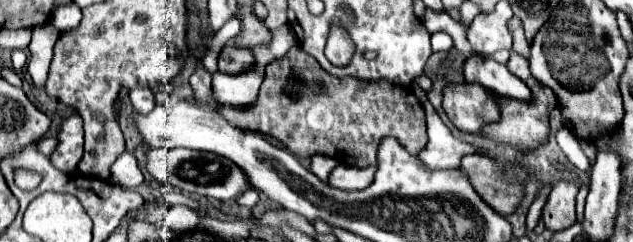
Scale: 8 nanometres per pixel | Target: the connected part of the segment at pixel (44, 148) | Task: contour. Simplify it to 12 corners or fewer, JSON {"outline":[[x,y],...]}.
{"outline":[[55,135],[43,137],[37,143],[37,151],[45,157],[51,157],[57,147]]}

